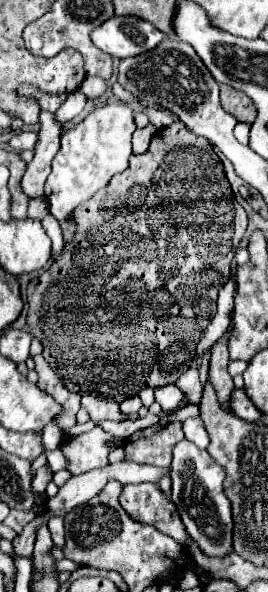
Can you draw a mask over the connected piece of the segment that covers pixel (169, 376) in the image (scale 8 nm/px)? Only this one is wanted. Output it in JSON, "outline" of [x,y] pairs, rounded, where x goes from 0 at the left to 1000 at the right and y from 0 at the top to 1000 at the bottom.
{"outline":[[[649,204],[642,211],[597,218],[567,231],[545,258],[493,262],[485,282],[463,292],[425,296],[410,309],[381,316],[373,326],[358,326],[358,333],[336,333],[321,343],[306,343],[276,356],[276,373],[291,380],[291,390],[269,414],[246,410],[231,431],[201,441],[201,448],[104,481],[104,519],[112,519],[104,549],[119,566],[142,569],[164,583],[157,600],[209,623],[209,630],[224,633],[224,640],[254,657],[284,664],[358,664],[358,671],[373,674],[418,674],[440,681],[515,667],[537,654],[604,654],[627,647],[657,647],[657,640],[709,623],[709,613],[724,610],[731,583],[769,549],[806,532],[813,492],[866,465],[873,421],[903,407],[918,394],[918,373],[925,373],[910,350],[873,336],[858,309],[836,296],[828,272],[791,255],[791,245],[769,235],[709,225],[679,204]]]}

